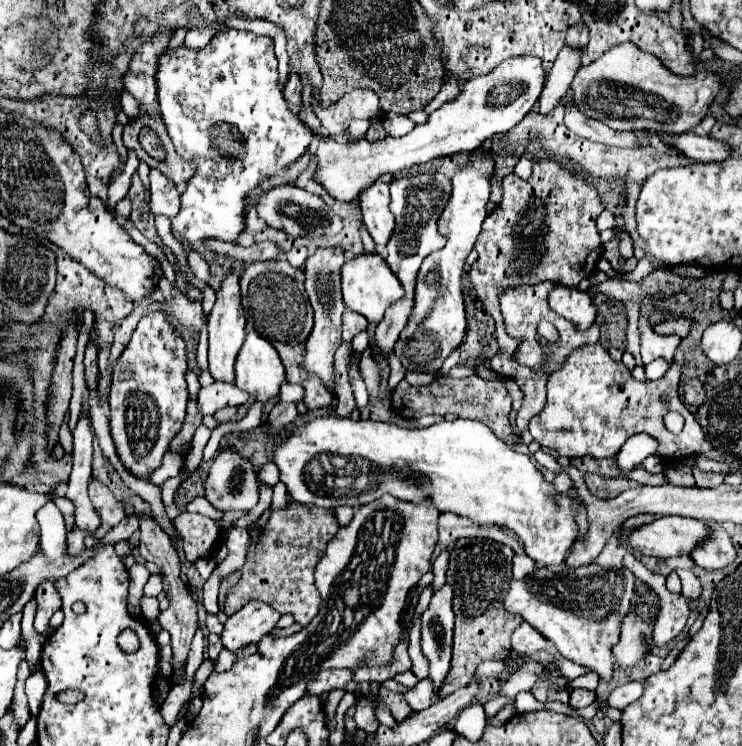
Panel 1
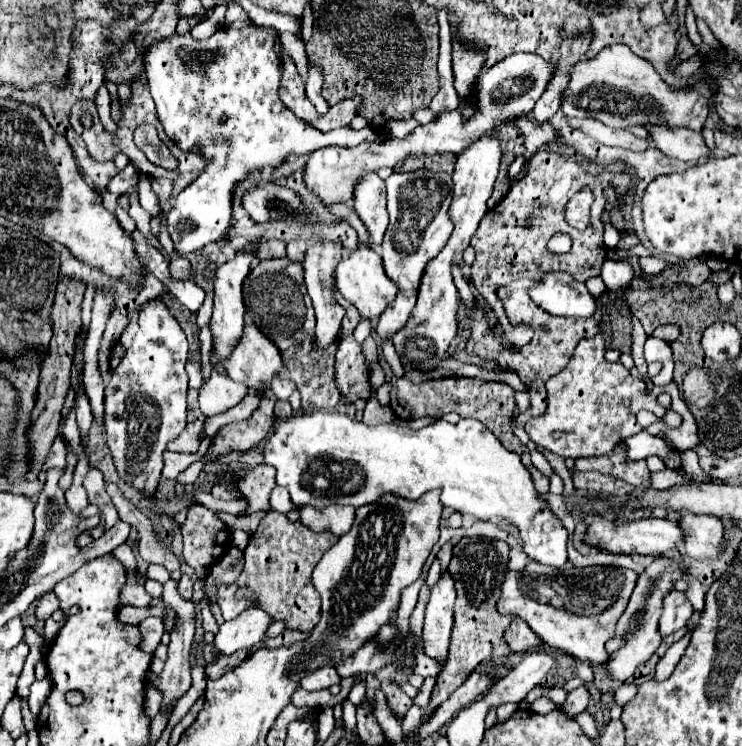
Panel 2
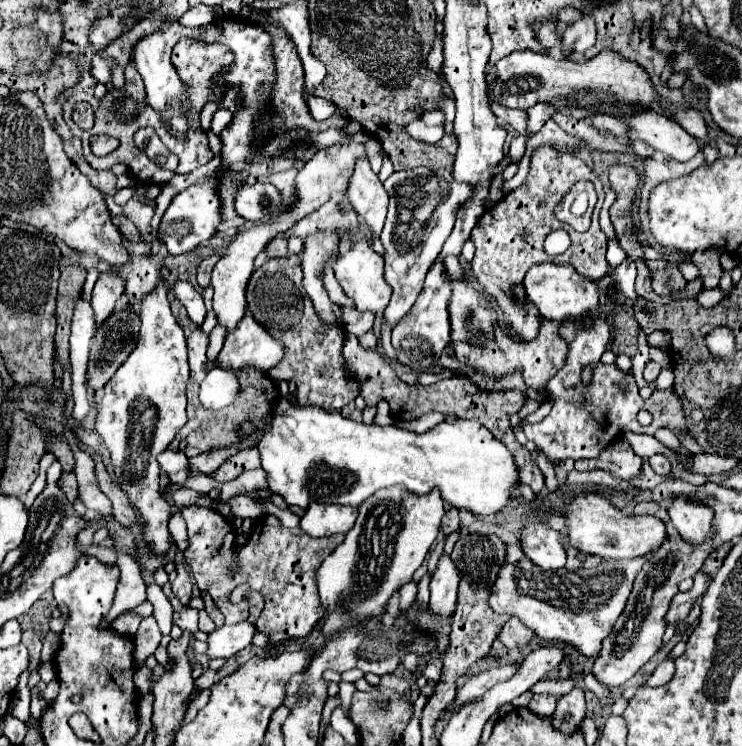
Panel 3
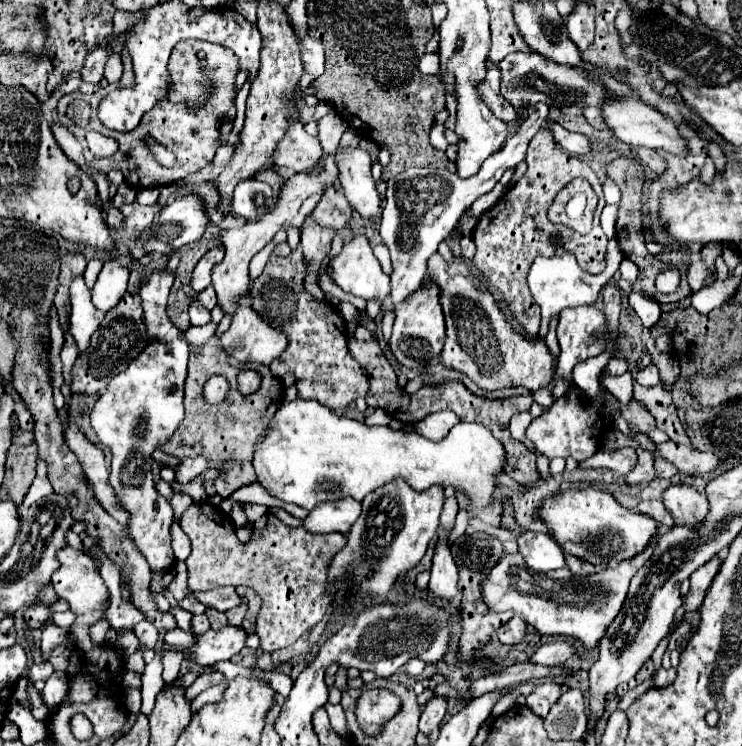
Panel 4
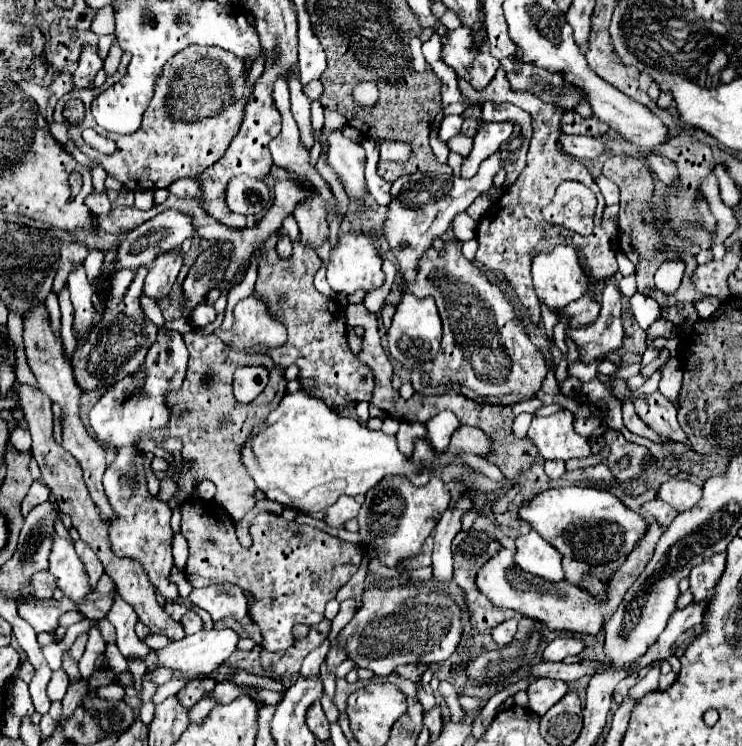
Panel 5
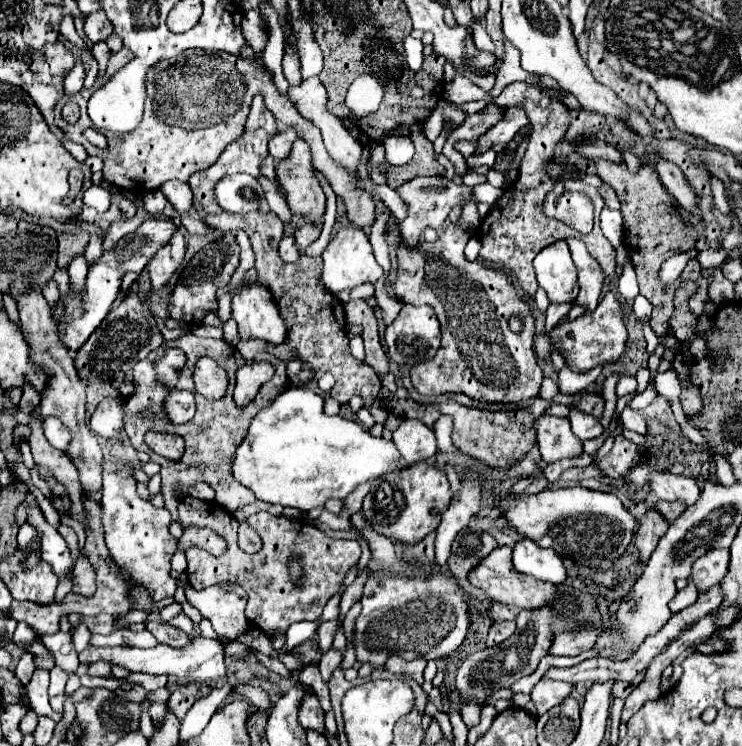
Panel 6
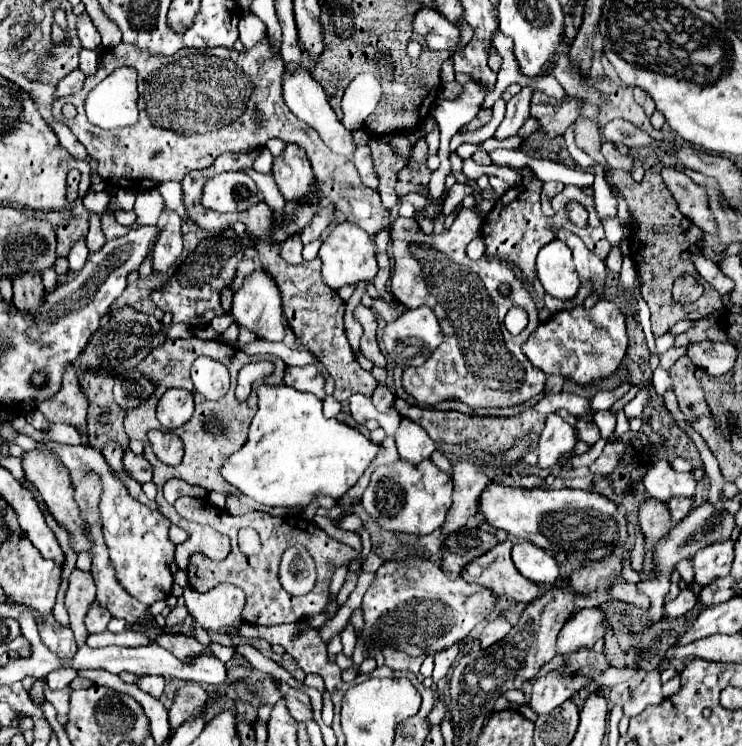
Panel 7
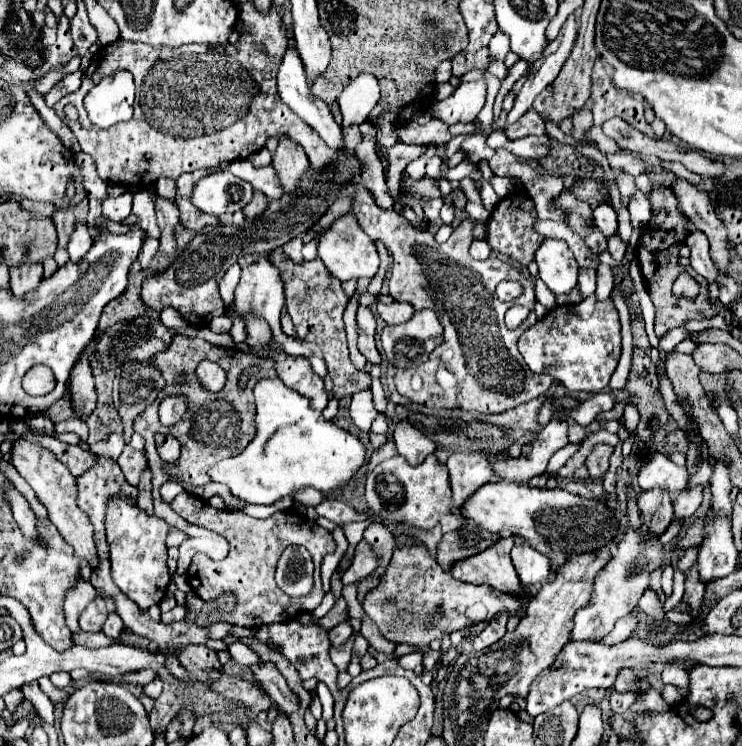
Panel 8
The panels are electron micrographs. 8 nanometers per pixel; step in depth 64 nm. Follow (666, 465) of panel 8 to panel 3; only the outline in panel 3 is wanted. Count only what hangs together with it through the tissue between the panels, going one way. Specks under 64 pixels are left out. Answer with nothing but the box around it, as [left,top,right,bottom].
[668,494,716,546]

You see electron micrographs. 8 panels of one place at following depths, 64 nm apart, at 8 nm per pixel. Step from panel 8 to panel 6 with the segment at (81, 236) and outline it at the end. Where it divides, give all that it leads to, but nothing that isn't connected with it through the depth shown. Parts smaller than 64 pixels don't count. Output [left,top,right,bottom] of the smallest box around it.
[68,256,88,292]

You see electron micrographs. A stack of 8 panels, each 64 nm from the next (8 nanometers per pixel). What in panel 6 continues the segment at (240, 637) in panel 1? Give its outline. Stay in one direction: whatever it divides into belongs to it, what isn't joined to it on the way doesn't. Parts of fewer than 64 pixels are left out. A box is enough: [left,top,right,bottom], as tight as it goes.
[78,636,226,682]

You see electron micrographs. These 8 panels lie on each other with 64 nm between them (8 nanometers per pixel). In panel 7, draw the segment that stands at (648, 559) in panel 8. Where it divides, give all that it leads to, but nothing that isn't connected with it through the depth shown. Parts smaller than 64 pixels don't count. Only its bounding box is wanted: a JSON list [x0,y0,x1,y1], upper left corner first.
[556,552,640,654]

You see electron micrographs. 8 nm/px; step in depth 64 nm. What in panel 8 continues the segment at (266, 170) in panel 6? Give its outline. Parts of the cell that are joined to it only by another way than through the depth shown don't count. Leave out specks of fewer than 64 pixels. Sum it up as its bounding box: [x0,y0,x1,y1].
[249,148,272,167]

